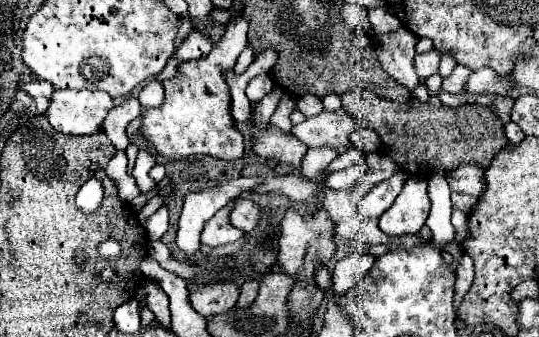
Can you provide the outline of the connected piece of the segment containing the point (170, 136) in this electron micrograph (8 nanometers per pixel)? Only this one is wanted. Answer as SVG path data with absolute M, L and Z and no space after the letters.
M239 17L225 25L225 35L221 37L221 43L215 43L211 53L205 59L181 63L179 67L181 75L165 81L165 101L159 107L141 109L139 135L143 135L159 155L163 155L165 159L179 159L179 157L191 157L191 155L211 155L217 159L239 159L244 154L243 133L237 129L231 113L227 113L231 105L231 89L225 81L225 71L235 65L239 53L245 47L247 47L247 19Z

